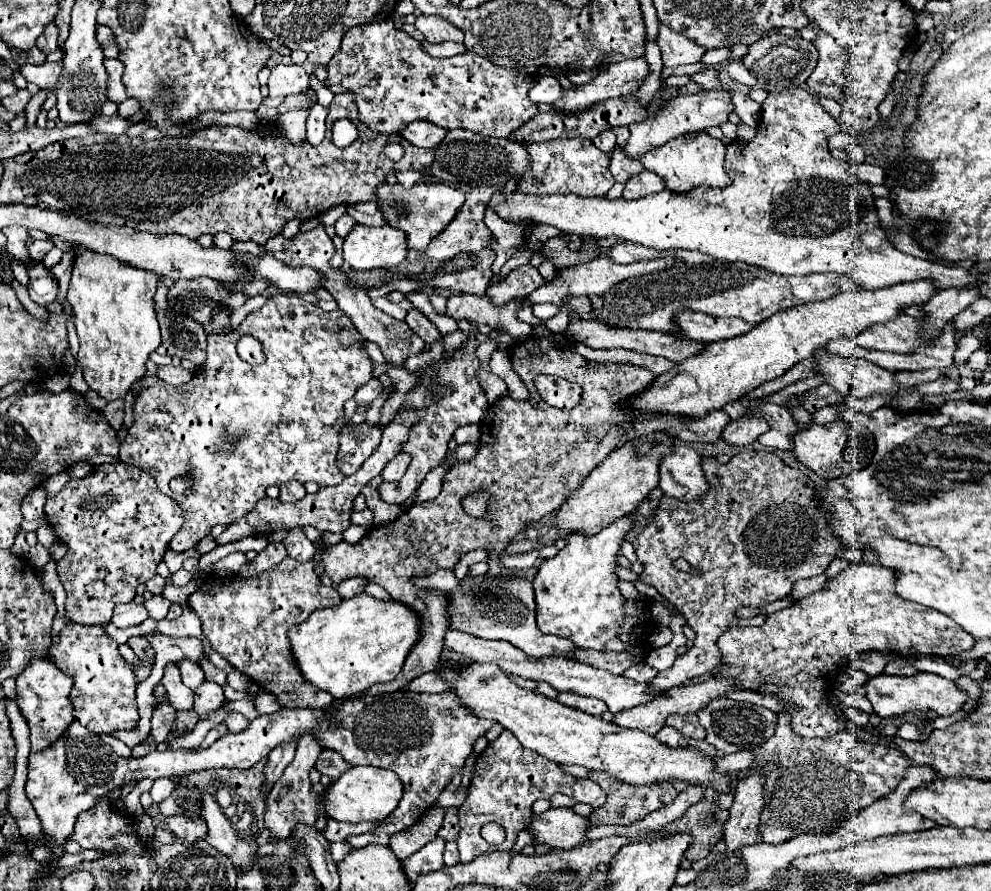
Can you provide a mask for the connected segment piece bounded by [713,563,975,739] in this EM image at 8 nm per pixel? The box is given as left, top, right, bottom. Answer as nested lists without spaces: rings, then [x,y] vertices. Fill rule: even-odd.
[[[879,563],[849,565],[835,579],[829,579],[825,587],[817,593],[811,593],[793,605],[771,613],[761,627],[735,627],[721,635],[717,647],[721,651],[721,665],[713,671],[713,677],[735,681],[737,689],[771,693],[787,705],[785,713],[791,715],[791,727],[801,737],[833,737],[845,731],[845,725],[839,723],[841,711],[829,705],[828,691],[832,688],[838,668],[844,663],[853,663],[861,653],[867,651],[897,651],[903,657],[947,657],[971,649],[975,645],[973,637],[935,609],[925,609],[897,597],[893,589],[893,569],[881,567]]]

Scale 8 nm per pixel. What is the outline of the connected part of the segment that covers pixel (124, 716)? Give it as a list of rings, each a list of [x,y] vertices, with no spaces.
[[[69,623],[49,647],[49,659],[59,671],[73,679],[71,703],[75,719],[97,735],[111,735],[121,729],[135,729],[139,721],[135,689],[137,679],[133,665],[119,655],[119,643],[111,639],[101,625]]]

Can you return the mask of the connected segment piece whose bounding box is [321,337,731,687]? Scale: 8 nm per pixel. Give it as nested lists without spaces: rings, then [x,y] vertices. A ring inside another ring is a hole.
[[[533,337],[533,341],[513,345],[509,349],[509,355],[511,355],[513,369],[523,379],[523,383],[529,387],[529,399],[515,401],[509,395],[503,395],[501,399],[497,399],[489,407],[489,417],[481,423],[481,443],[479,443],[479,453],[475,455],[475,459],[453,465],[453,469],[443,479],[443,489],[437,499],[427,501],[427,503],[415,503],[411,509],[401,513],[397,521],[381,525],[381,527],[373,527],[367,533],[367,537],[361,539],[361,543],[357,543],[357,545],[337,543],[337,545],[327,547],[321,557],[323,567],[325,567],[327,575],[333,579],[333,583],[341,583],[349,577],[367,577],[369,581],[381,585],[395,601],[409,605],[409,609],[413,609],[417,613],[417,617],[421,619],[421,637],[419,637],[417,645],[413,645],[413,649],[409,651],[403,671],[395,679],[395,683],[399,687],[407,687],[409,681],[413,681],[421,673],[429,673],[437,667],[441,651],[443,651],[443,635],[447,631],[445,593],[435,591],[435,589],[417,589],[415,585],[409,583],[411,577],[427,577],[427,575],[435,573],[437,569],[453,569],[455,563],[459,561],[459,557],[467,551],[473,551],[473,549],[487,549],[491,553],[501,553],[509,545],[509,541],[525,525],[531,525],[531,523],[543,519],[545,515],[553,513],[553,509],[559,509],[559,505],[577,489],[577,483],[581,483],[583,477],[589,475],[589,471],[593,471],[613,449],[625,445],[627,441],[631,441],[635,437],[643,437],[643,435],[657,433],[657,431],[663,431],[663,433],[667,431],[669,437],[677,437],[687,443],[691,443],[691,441],[717,443],[721,439],[725,425],[731,421],[731,417],[725,411],[713,411],[705,419],[687,419],[687,417],[673,417],[673,415],[649,417],[649,415],[631,415],[631,413],[627,417],[627,413],[617,411],[615,403],[629,399],[635,393],[643,391],[645,385],[649,385],[655,379],[655,373],[651,373],[649,369],[627,365],[627,363],[585,367],[585,359],[577,351],[563,349],[545,337]],[[539,375],[555,375],[555,377],[563,377],[567,381],[575,381],[577,385],[581,385],[583,397],[581,397],[579,405],[569,411],[559,411],[559,409],[553,409],[551,405],[547,405],[545,401],[541,401],[541,397],[535,389],[535,377],[539,377]],[[493,411],[505,411],[505,419],[499,421]],[[479,489],[485,489],[491,493],[489,517],[485,517],[485,519],[473,519],[461,509],[461,499],[467,493],[479,491]]]

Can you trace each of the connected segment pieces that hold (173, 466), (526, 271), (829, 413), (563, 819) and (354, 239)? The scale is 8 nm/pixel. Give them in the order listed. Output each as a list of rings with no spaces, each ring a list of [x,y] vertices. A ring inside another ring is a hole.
[[[273,295],[269,297],[267,302],[261,309],[249,313],[243,323],[239,325],[237,331],[233,333],[225,333],[225,335],[209,335],[207,337],[207,359],[203,363],[203,367],[191,377],[189,383],[185,385],[169,385],[165,381],[157,381],[153,387],[143,389],[137,397],[135,409],[133,409],[133,427],[127,431],[125,441],[119,447],[119,459],[125,463],[131,463],[143,471],[147,471],[159,485],[161,493],[169,495],[171,499],[175,499],[179,503],[179,507],[183,509],[183,517],[185,517],[185,525],[181,527],[181,531],[173,537],[171,541],[171,551],[175,553],[183,553],[193,549],[215,525],[229,525],[235,519],[241,519],[245,513],[249,513],[257,501],[261,501],[265,497],[265,489],[269,485],[283,485],[287,481],[299,481],[299,483],[307,483],[307,481],[315,481],[321,487],[327,485],[339,485],[345,475],[339,471],[337,467],[337,449],[339,449],[339,435],[333,429],[333,423],[337,417],[343,417],[343,405],[347,399],[351,399],[355,395],[355,391],[365,385],[371,379],[371,371],[373,371],[373,363],[369,353],[365,351],[365,339],[361,337],[361,333],[357,333],[355,325],[349,321],[349,317],[345,317],[345,313],[341,313],[341,309],[335,309],[331,313],[323,313],[317,305],[297,297],[297,295]],[[243,335],[252,335],[263,343],[263,353],[265,353],[265,361],[259,367],[251,367],[249,363],[241,361],[241,357],[235,351],[235,343],[239,341],[239,337]],[[191,475],[193,477],[193,495],[177,495],[169,489],[169,481],[175,477],[185,477]]]
[[[523,265],[513,269],[505,281],[491,285],[487,289],[487,295],[493,301],[493,305],[505,305],[505,301],[527,297],[529,293],[533,293],[533,289],[537,289],[537,285],[541,285],[541,281],[543,277],[535,267]]]
[[[823,407],[823,409],[817,409],[813,415],[811,415],[811,423],[821,423],[821,425],[825,425],[825,423],[831,423],[831,421],[835,421],[837,419],[837,409],[835,407]]]
[[[563,807],[563,809],[549,809],[541,815],[533,815],[533,821],[529,821],[525,829],[533,835],[535,843],[543,843],[553,849],[573,849],[575,845],[585,841],[585,831],[589,829],[589,825],[585,817],[579,817],[571,809]]]
[[[355,225],[343,243],[343,259],[355,271],[399,265],[407,257],[407,237],[389,225]]]

